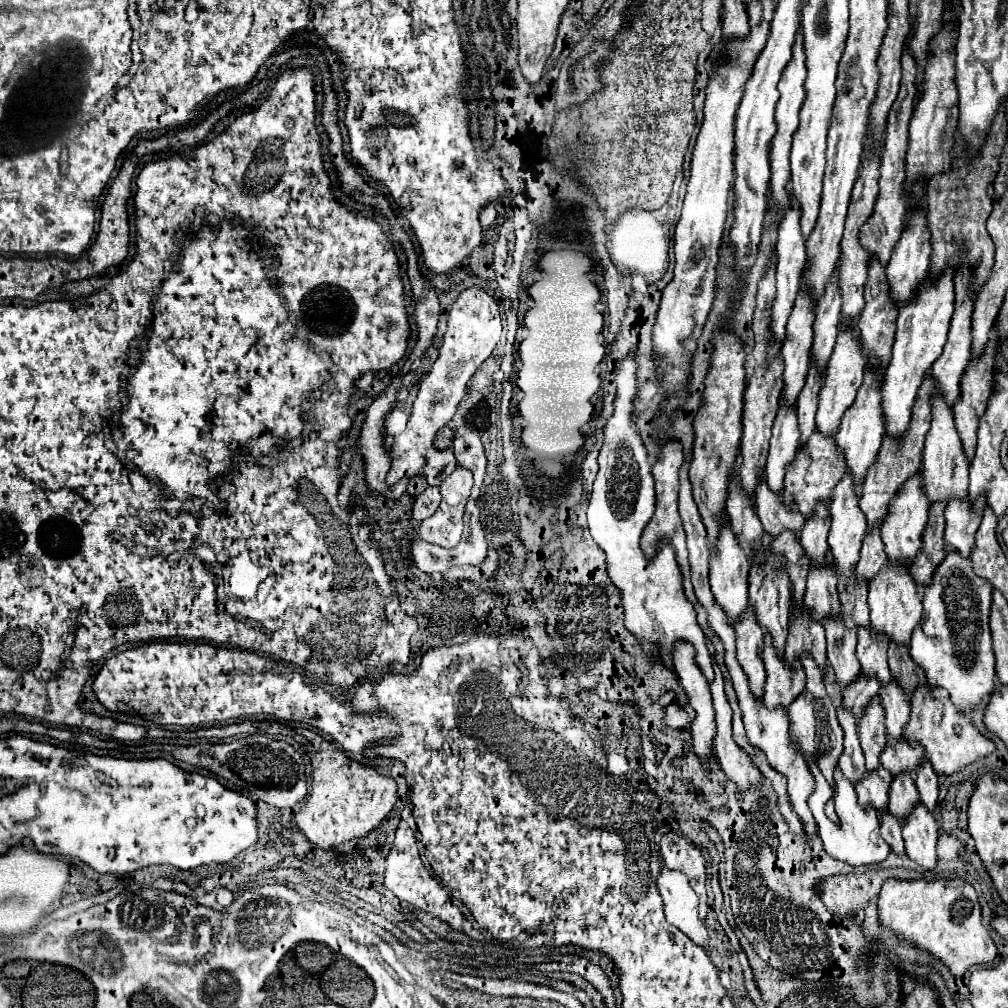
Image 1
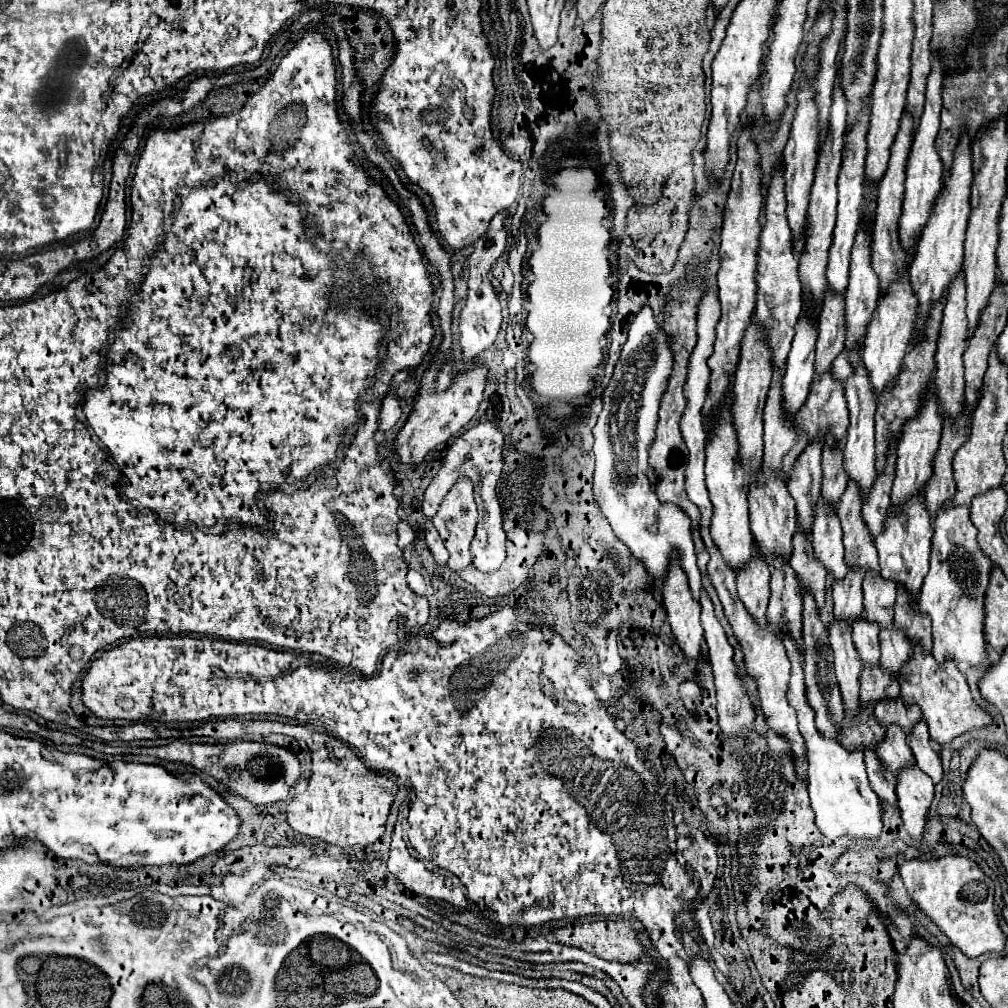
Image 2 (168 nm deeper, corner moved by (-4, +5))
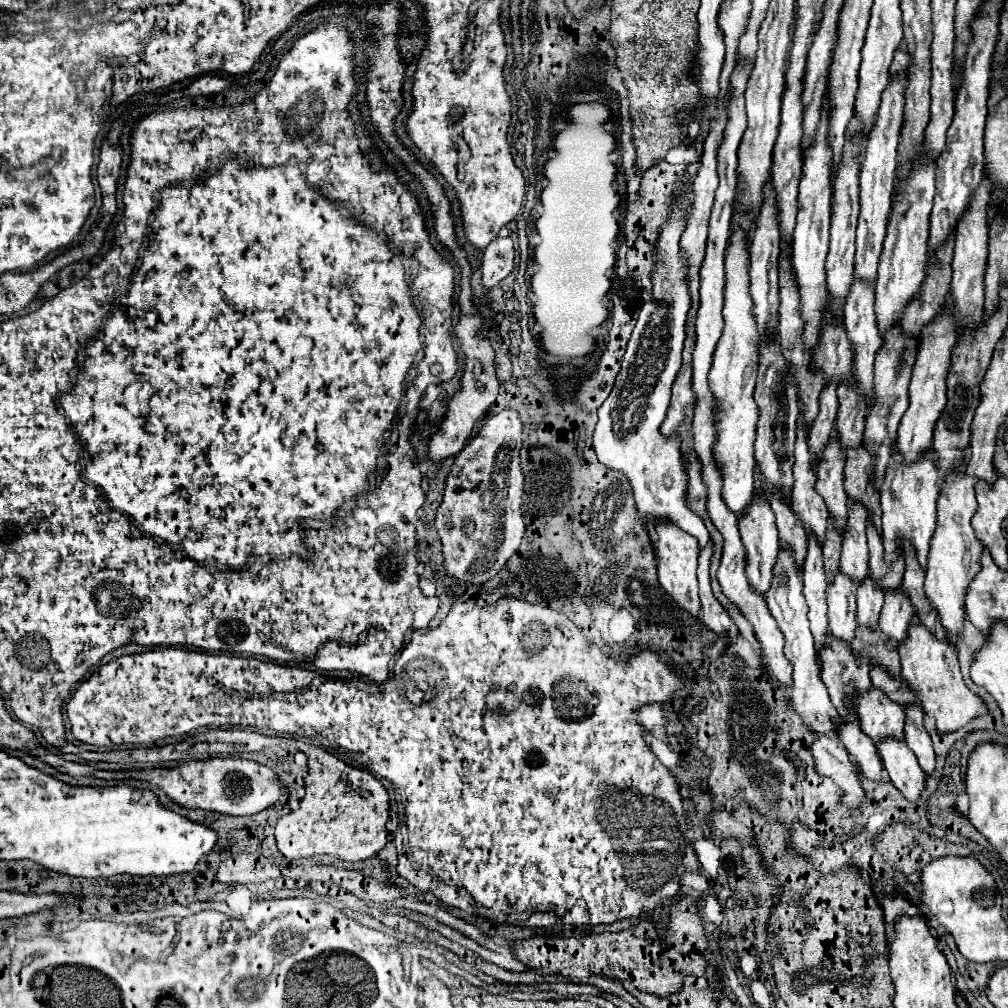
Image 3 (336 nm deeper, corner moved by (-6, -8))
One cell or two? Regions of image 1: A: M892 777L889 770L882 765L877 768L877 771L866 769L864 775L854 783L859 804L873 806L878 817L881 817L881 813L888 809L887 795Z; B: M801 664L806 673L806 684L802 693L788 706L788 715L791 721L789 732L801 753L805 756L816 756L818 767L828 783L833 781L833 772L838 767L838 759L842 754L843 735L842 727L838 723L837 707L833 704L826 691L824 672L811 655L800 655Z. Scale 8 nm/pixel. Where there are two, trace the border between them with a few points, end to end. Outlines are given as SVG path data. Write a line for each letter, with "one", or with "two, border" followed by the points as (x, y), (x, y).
A: one
B: one

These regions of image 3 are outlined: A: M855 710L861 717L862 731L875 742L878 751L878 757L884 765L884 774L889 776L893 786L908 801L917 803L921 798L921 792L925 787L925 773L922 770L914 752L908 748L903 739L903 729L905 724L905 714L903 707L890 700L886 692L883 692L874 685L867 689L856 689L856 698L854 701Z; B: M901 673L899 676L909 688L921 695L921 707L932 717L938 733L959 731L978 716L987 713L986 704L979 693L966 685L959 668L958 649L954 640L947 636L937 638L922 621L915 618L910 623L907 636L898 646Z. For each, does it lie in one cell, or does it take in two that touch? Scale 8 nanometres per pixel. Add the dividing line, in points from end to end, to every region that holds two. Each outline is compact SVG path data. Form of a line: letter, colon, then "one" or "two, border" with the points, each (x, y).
A: two, border (902, 739), (892, 735), (885, 735), (875, 743)
B: one

